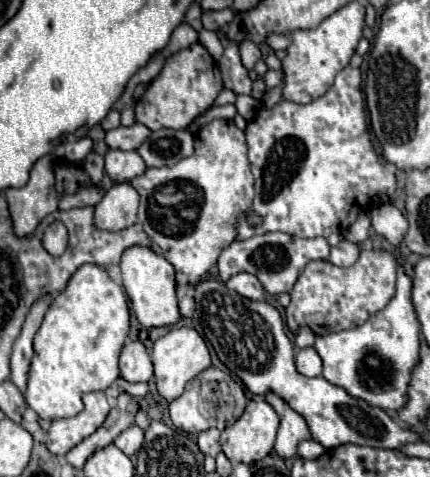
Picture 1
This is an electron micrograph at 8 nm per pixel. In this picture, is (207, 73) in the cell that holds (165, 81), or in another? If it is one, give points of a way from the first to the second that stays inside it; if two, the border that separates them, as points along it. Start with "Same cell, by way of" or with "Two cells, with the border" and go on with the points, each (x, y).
Same cell, by way of (191, 63)

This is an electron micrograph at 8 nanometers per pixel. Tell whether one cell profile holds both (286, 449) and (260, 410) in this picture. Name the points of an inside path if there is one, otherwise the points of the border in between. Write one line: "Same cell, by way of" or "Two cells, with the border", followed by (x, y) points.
Two cells, with the border (264, 397), (266, 402), (278, 413), (280, 419), (273, 449), (274, 452)

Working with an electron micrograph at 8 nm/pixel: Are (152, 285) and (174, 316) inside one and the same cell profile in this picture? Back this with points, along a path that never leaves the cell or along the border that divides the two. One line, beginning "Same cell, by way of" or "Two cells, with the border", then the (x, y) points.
Same cell, by way of (157, 299), (172, 310)

